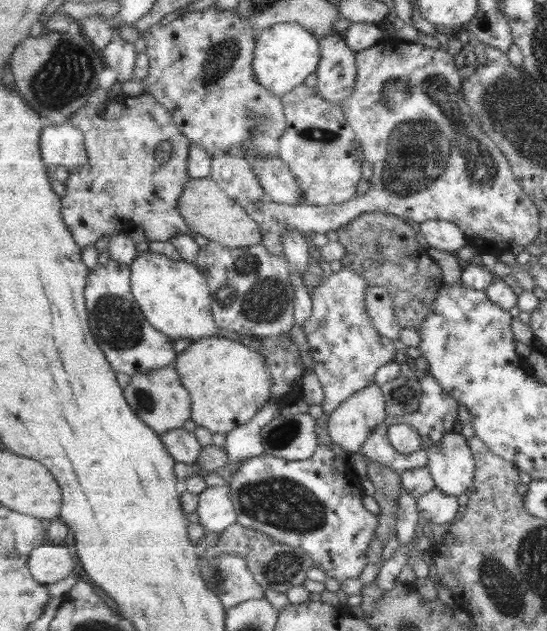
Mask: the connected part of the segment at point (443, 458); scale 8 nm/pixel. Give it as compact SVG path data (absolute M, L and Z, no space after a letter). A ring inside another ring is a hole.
M458 429L443 436L443 441L430 449L429 456L429 471L444 494L458 497L473 486L477 471L475 456L470 441Z

